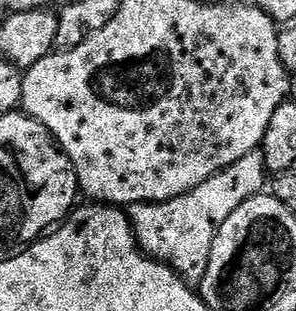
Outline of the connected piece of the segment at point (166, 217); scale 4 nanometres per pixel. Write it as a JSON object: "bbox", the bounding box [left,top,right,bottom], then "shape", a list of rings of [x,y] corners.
{"bbox":[130,150,270,288],"shape":[[[255,150],[246,153],[242,161],[234,161],[234,165],[214,173],[214,177],[202,181],[202,185],[170,201],[135,204],[131,208],[130,218],[141,251],[146,252],[151,259],[172,267],[189,287],[199,288],[202,277],[206,277],[206,268],[210,265],[210,249],[214,249],[214,237],[218,237],[218,229],[226,225],[230,213],[234,213],[238,205],[261,194],[269,179],[270,172],[264,164],[263,154]]]}

